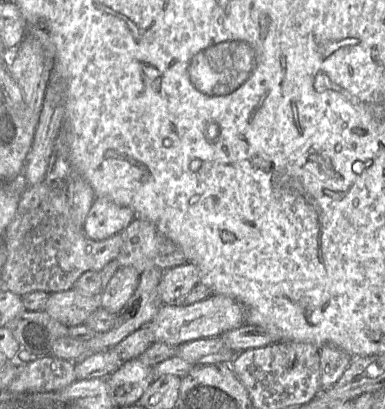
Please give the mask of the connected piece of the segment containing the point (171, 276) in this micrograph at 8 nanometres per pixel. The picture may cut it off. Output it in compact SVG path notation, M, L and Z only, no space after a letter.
M184 263L166 269L158 286L163 304L184 304L184 297L200 282L198 268Z

